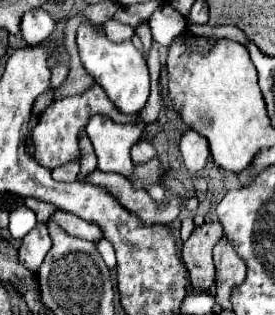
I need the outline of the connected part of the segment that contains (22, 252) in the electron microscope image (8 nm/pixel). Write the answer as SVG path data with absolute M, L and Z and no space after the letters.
M37 225L33 231L29 231L23 237L23 243L19 247L19 261L29 269L29 271L37 271L39 265L43 263L47 251L51 249L51 239L47 235L47 227L45 225Z

